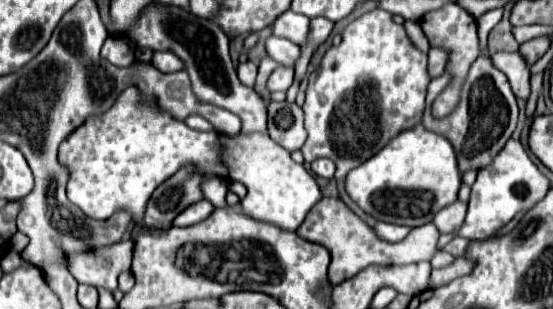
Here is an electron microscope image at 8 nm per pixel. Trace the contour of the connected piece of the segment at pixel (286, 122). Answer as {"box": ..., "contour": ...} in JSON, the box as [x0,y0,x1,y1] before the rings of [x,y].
{"box":[268,103,306,151],"contour":[[[276,103],[268,105],[268,135],[288,151],[296,151],[306,141],[304,113],[296,103]]]}

